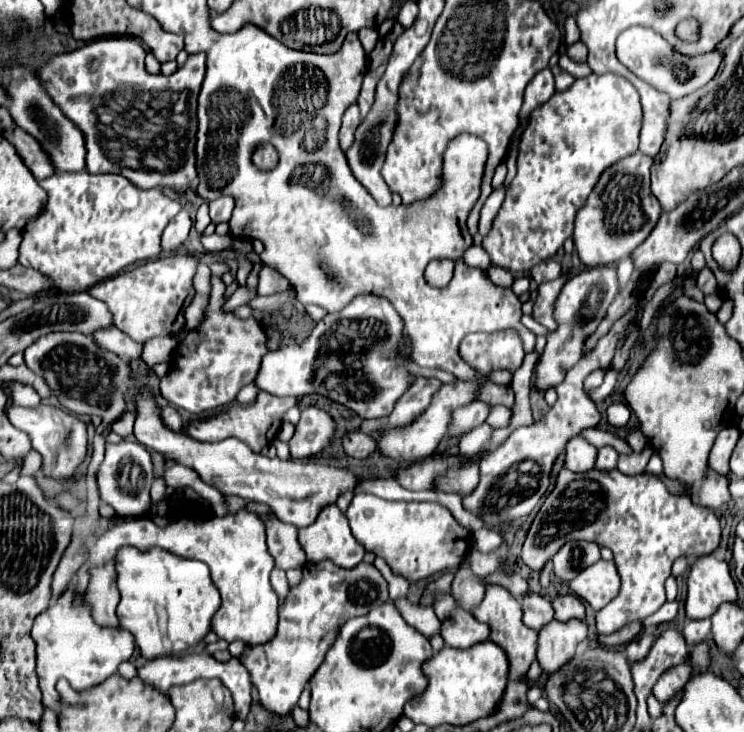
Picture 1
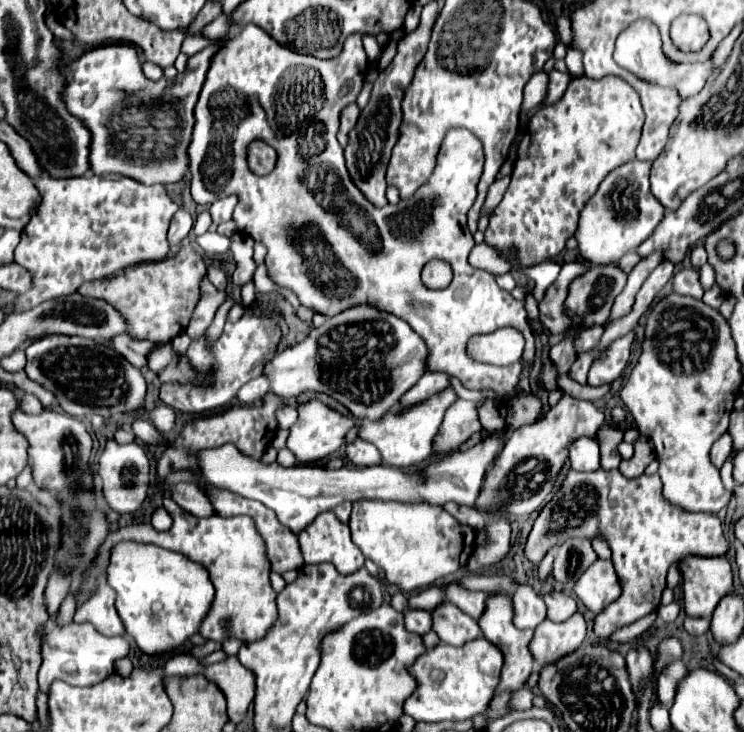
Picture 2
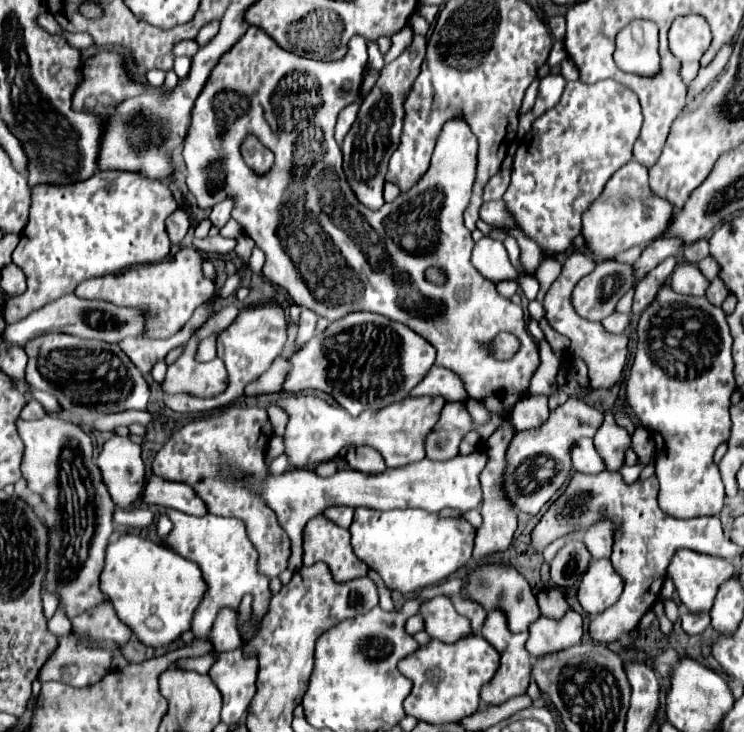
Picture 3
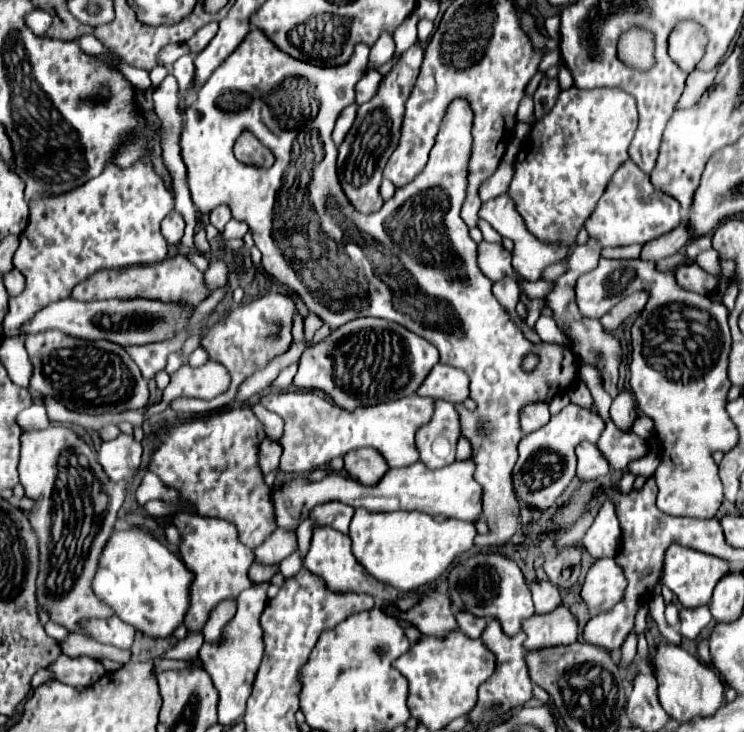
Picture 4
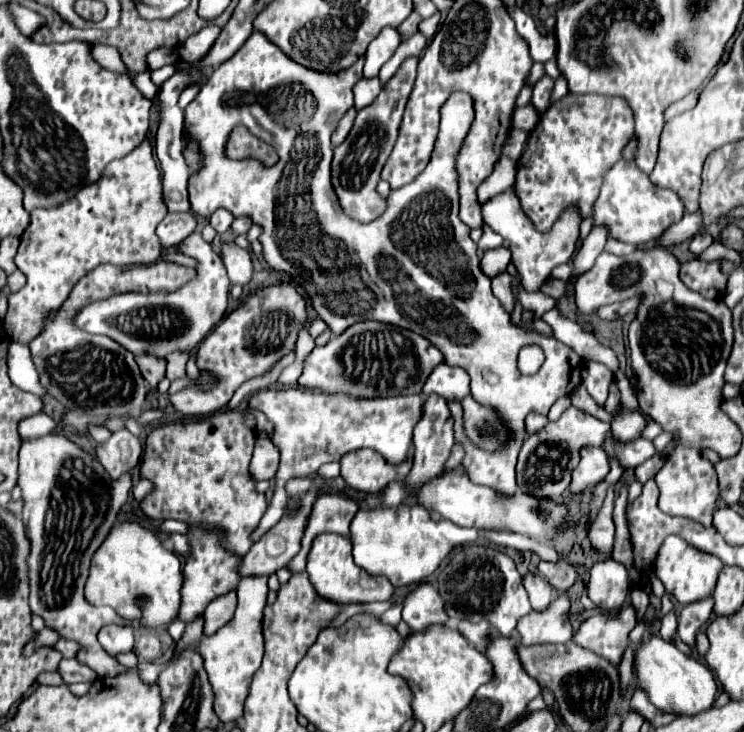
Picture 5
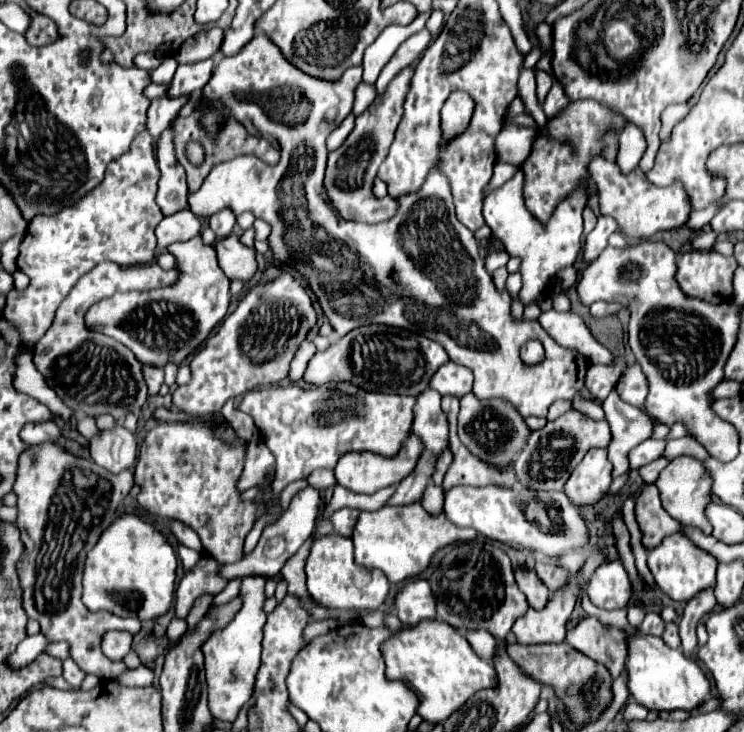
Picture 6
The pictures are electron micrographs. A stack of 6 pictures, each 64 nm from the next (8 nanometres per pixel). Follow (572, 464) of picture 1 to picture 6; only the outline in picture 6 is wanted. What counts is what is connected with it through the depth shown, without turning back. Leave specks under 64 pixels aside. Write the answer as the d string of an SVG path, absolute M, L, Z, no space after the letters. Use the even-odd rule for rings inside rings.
M590 448L590 450L586 452L584 460L576 466L576 470L572 472L572 476L568 478L564 492L566 492L566 496L568 496L576 506L582 506L582 508L584 508L584 506L594 506L594 504L608 492L608 488L610 488L610 484L612 484L612 476L610 476L612 464L610 464L610 460L608 460L606 456L608 456L608 454L606 454L606 448Z

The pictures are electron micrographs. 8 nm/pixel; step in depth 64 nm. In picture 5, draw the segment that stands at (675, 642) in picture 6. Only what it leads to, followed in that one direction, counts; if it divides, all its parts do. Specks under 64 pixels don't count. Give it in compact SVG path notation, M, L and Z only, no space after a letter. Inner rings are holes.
M672 610L672 612L668 612L668 614L664 614L664 616L662 616L660 636L662 636L664 640L670 640L670 638L676 634L676 624L678 624L678 620L676 620L674 610Z

